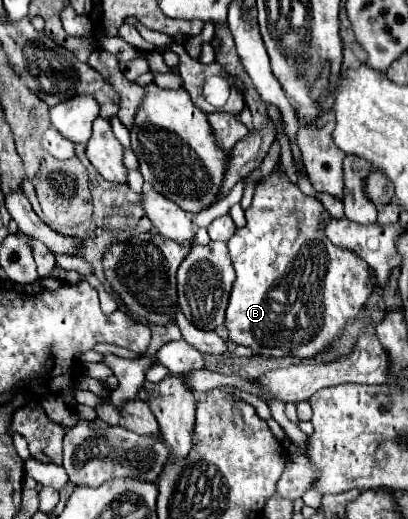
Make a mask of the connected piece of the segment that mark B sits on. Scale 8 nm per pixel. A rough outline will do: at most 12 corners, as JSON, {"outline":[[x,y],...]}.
{"outline":[[278,167],[228,251],[230,341],[314,359],[370,267]]}

